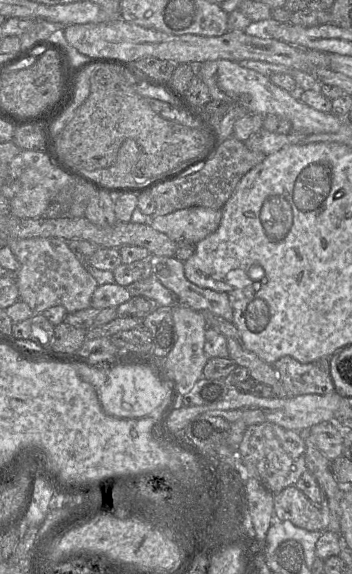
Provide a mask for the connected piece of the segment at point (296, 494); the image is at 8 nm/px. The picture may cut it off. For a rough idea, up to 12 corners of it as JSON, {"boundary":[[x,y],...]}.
{"boundary":[[295,485],[274,494],[274,520],[326,531],[320,507]]}

